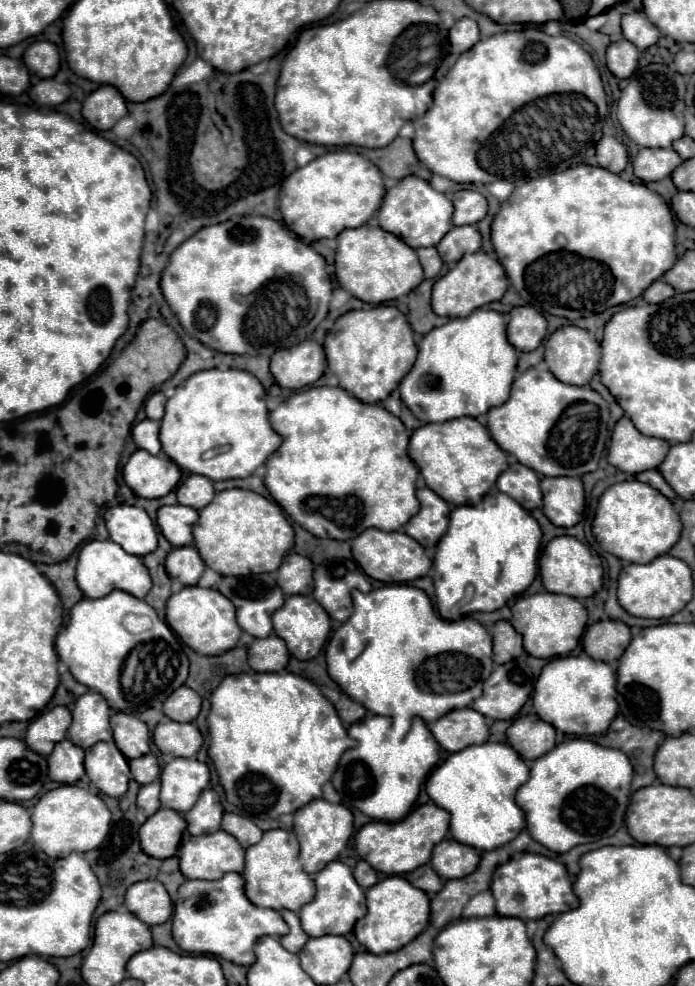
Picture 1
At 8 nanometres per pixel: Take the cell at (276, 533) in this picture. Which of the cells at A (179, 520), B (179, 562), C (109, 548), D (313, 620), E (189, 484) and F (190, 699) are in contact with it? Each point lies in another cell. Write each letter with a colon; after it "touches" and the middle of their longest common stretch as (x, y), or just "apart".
A: touches (193, 525)
B: touches (199, 554)
C: apart
D: apart
E: touches (209, 501)
F: apart

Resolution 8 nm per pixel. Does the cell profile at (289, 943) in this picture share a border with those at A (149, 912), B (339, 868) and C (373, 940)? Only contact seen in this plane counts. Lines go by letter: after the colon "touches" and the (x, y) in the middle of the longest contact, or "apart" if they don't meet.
A: apart
B: touches (301, 926)
C: apart

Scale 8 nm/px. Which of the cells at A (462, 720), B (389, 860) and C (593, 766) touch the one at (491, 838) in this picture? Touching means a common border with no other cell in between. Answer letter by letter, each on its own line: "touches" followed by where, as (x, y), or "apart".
A: touches (468, 746)
B: touches (444, 811)
C: touches (515, 796)

